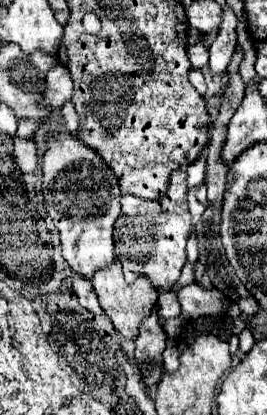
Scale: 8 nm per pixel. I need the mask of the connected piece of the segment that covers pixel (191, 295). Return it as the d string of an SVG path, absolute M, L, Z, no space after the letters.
M198 284L182 286L178 290L178 302L182 306L185 320L195 320L201 316L219 316L228 308L228 303L224 302L218 290L206 290Z

